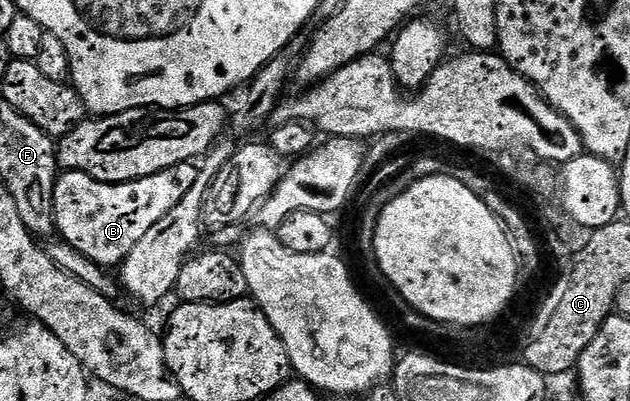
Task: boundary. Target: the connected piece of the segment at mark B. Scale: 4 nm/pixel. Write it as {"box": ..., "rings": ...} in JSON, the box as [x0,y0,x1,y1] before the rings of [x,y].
{"box":[53,162,197,268],"rings":[[[184,162],[134,182],[100,182],[83,172],[64,171],[57,179],[53,197],[56,233],[87,260],[106,268],[120,267],[139,239],[191,192],[197,171],[193,162]]]}

